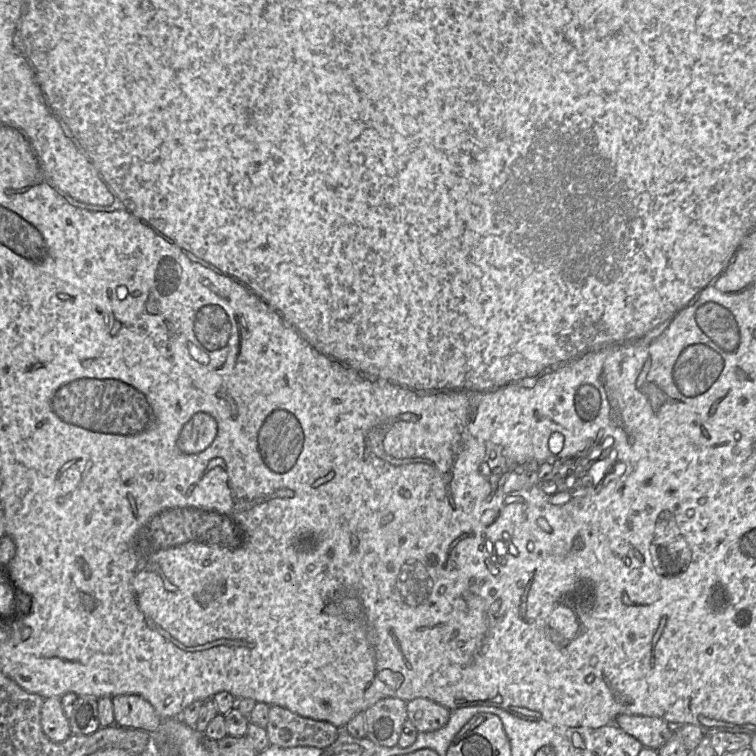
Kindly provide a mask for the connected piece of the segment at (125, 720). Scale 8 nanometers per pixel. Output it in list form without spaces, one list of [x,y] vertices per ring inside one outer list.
[[[119,695],[112,701],[117,726],[153,733],[162,722],[154,707],[140,695]]]

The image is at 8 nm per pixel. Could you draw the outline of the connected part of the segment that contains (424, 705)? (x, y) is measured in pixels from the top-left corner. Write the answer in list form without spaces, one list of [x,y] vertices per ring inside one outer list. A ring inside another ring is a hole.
[[[415,698],[407,702],[407,716],[418,732],[432,732],[444,727],[450,718],[450,710],[427,698]]]

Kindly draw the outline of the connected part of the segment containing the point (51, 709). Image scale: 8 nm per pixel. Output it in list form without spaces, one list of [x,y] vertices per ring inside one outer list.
[[[61,697],[44,699],[41,709],[41,727],[44,734],[55,743],[61,743],[72,735],[69,719],[63,711]]]

